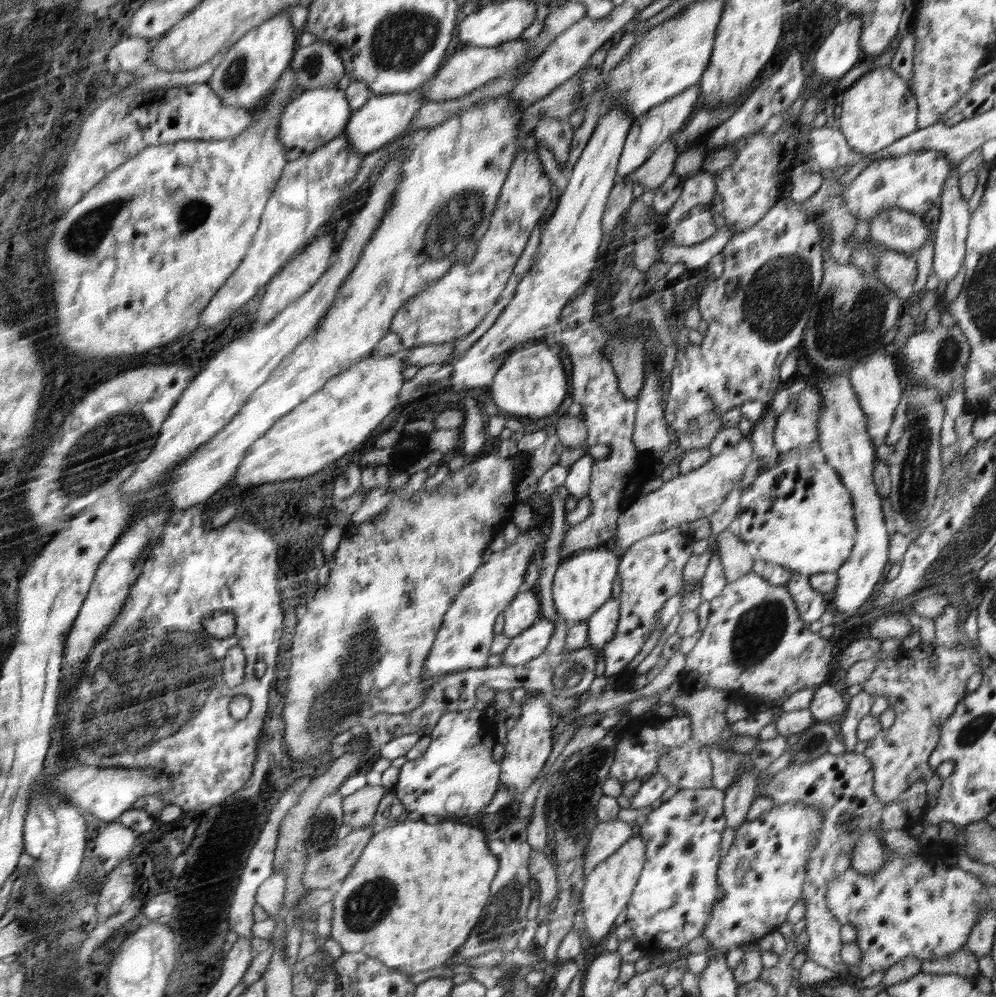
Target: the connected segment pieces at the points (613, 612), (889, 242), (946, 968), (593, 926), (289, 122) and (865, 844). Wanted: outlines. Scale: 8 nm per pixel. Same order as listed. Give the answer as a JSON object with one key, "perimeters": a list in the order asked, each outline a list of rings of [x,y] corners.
{"perimeters":[[[[611,598],[586,620],[586,639],[590,648],[598,650],[615,638],[619,624],[619,610],[619,599]]],[[[896,207],[881,210],[869,228],[870,241],[911,255],[918,254],[931,234],[923,217]]],[[[964,948],[956,951],[956,954],[950,954],[948,958],[938,958],[938,960],[932,960],[932,962],[923,962],[920,969],[922,973],[928,974],[954,973],[974,981],[980,971],[977,958],[970,950]]],[[[642,835],[630,837],[628,842],[625,842],[606,860],[597,864],[590,874],[586,875],[580,892],[580,905],[583,910],[586,932],[591,941],[599,941],[600,938],[604,938],[614,926],[614,920],[618,918],[618,914],[630,904],[628,900],[634,896],[635,886],[642,876],[646,854],[647,842]]],[[[336,87],[306,90],[294,98],[279,120],[279,139],[287,151],[288,160],[308,156],[333,138],[344,134],[348,119],[352,114],[345,92]]],[[[869,830],[859,838],[852,857],[852,867],[863,874],[876,874],[886,864],[886,845]]]]}

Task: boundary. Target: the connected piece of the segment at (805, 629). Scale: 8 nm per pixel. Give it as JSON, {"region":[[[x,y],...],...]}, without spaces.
{"region":[[[754,570],[743,575],[740,579],[726,584],[722,592],[710,603],[710,614],[708,616],[708,624],[706,629],[702,631],[702,635],[696,642],[692,650],[685,654],[685,667],[682,674],[677,677],[677,681],[681,684],[683,693],[692,693],[698,689],[700,685],[709,686],[710,688],[721,688],[722,690],[730,690],[730,694],[736,691],[738,696],[750,696],[749,711],[763,713],[778,707],[781,707],[794,692],[803,688],[818,687],[826,678],[829,666],[835,662],[836,657],[832,654],[832,644],[829,639],[820,636],[819,633],[813,633],[809,629],[809,623],[803,622],[802,614],[794,601],[793,595],[787,590],[786,586],[776,586],[776,584],[768,583],[763,576],[756,575]]]}

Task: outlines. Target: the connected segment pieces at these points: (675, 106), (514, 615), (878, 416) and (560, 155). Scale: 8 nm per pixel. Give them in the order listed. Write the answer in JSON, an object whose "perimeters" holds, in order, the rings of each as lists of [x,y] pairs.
{"perimeters":[[[[696,84],[690,89],[684,90],[684,93],[679,96],[664,102],[663,105],[656,106],[655,109],[651,109],[648,113],[641,114],[638,118],[635,118],[634,124],[627,134],[622,156],[619,158],[618,174],[622,178],[640,168],[666,139],[675,138],[675,132],[681,128],[683,122],[690,116],[692,108],[699,103],[700,94],[702,94],[702,91],[699,85]]],[[[531,591],[520,593],[504,611],[503,633],[511,639],[530,628],[538,618],[540,604]]],[[[880,352],[871,354],[866,360],[853,366],[848,372],[851,379],[851,385],[854,386],[855,393],[867,415],[867,434],[871,436],[871,442],[875,448],[884,444],[884,438],[891,430],[890,424],[893,424],[894,410],[899,406],[903,398],[902,386],[900,386],[900,378],[898,378],[898,370],[892,358],[884,356]]],[[[556,118],[542,119],[537,122],[533,134],[539,145],[547,146],[554,153],[558,166],[565,168],[575,129],[568,121]]]]}

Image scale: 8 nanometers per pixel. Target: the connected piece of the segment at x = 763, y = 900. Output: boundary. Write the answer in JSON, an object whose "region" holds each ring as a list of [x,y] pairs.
{"region":[[[785,802],[772,807],[755,820],[745,820],[743,825],[739,826],[723,864],[719,865],[720,888],[724,894],[715,902],[710,913],[711,919],[704,930],[704,940],[711,948],[730,949],[732,944],[746,943],[744,938],[748,936],[756,940],[758,936],[776,932],[776,928],[786,920],[790,908],[800,898],[810,851],[818,842],[823,822],[824,810],[819,810],[819,806],[807,806],[804,802]]]}

